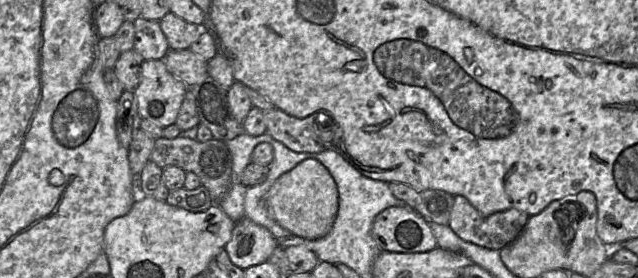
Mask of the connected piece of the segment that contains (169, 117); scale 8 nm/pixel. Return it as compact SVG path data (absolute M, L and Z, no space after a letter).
M163 59L144 60L141 65L140 81L133 90L140 118L147 119L161 128L175 124L187 88L184 82L168 71Z

